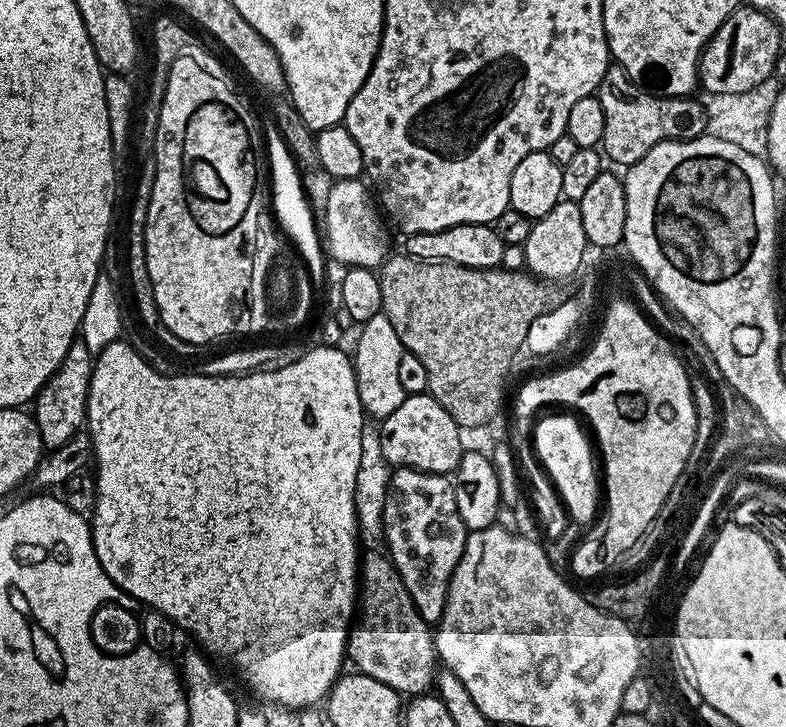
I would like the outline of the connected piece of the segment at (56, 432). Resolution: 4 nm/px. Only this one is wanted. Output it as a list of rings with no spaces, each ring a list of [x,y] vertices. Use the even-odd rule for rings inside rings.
[[[79,338],[73,340],[58,370],[50,374],[48,381],[37,392],[30,412],[36,417],[38,434],[42,438],[45,449],[55,450],[58,446],[63,446],[65,442],[70,442],[70,438],[74,438],[74,434],[78,434],[85,427],[93,363],[94,353],[86,347],[84,341]]]

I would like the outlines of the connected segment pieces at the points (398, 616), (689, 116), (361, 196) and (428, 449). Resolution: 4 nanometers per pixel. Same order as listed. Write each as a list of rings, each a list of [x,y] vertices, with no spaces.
[[[368,550],[361,557],[360,615],[348,636],[347,657],[353,667],[399,693],[419,696],[431,691],[438,671],[435,637],[406,590],[397,568],[381,551]]]
[[[609,66],[598,89],[606,130],[602,152],[616,164],[637,164],[654,146],[667,140],[693,140],[706,132],[704,105],[691,95],[656,96],[635,84],[619,66]]]
[[[360,178],[336,180],[333,185],[324,200],[324,220],[322,216],[322,236],[326,241],[327,255],[348,268],[379,269],[390,255],[388,232],[384,229],[385,217],[369,185]]]
[[[427,394],[407,395],[398,410],[379,421],[382,454],[392,466],[417,468],[423,472],[455,473],[460,465],[462,430],[442,410],[436,399]]]

